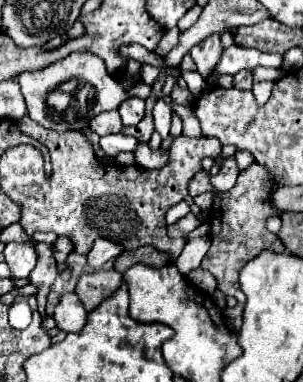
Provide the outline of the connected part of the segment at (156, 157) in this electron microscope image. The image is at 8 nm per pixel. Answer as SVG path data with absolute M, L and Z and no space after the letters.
M138 144L134 156L136 156L136 162L138 162L142 168L148 168L148 170L152 170L152 168L162 168L169 160L168 150L156 150L156 152L152 152L152 150L148 148L148 144Z

